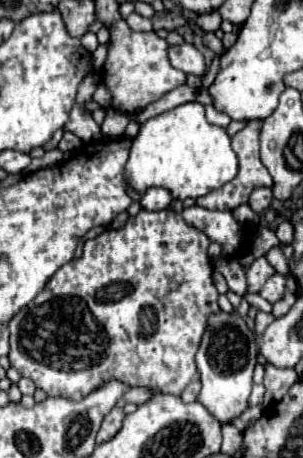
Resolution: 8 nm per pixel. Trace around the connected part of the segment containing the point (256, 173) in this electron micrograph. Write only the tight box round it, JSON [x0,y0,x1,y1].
[196,121,272,211]

